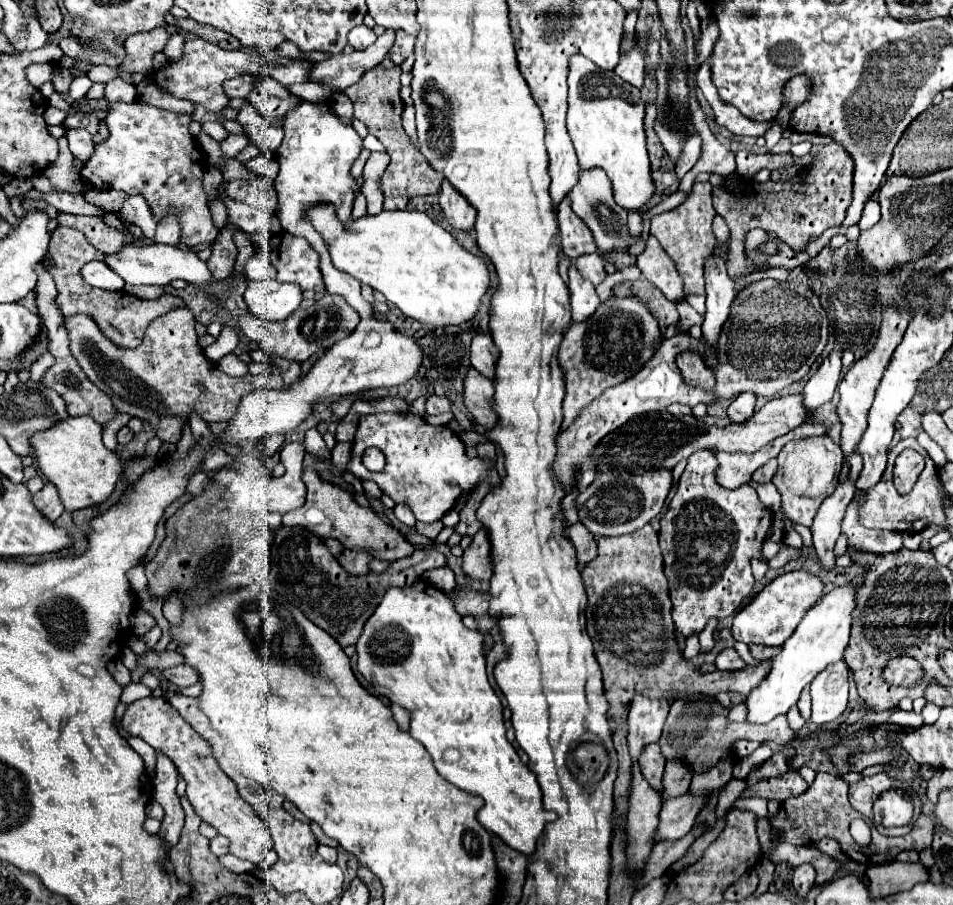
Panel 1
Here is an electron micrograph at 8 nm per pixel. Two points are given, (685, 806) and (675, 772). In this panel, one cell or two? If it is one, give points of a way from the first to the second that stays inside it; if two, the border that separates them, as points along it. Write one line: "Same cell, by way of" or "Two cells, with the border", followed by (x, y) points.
Two cells, with the border (663, 804), (666, 803), (666, 801), (669, 801), (670, 799), (681, 797), (682, 795), (684, 795), (684, 793), (689, 792)

